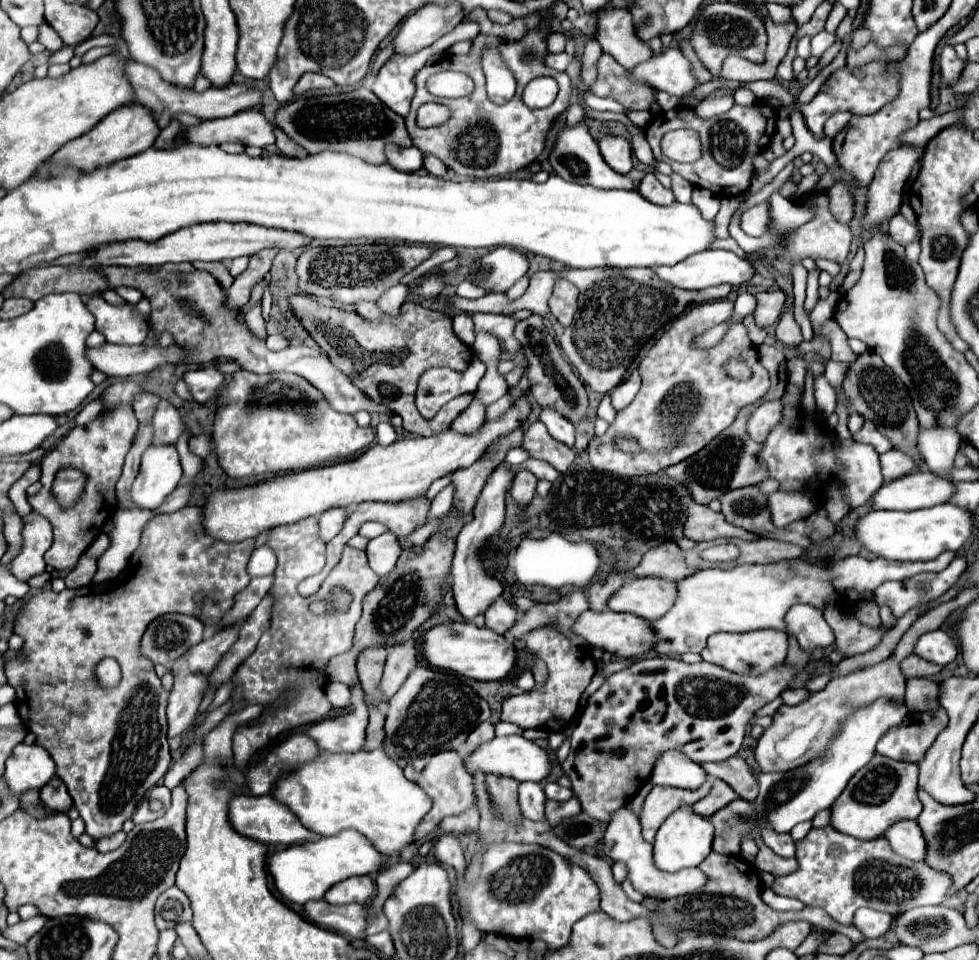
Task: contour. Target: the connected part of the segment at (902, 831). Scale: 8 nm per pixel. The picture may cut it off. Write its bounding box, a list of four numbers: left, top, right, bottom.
[883,821,927,861]

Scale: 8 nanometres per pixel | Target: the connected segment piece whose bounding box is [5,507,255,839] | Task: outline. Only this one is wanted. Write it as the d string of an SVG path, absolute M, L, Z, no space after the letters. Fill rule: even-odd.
M183 507L175 513L157 515L147 523L147 527L143 527L139 547L121 577L115 577L107 583L91 583L81 589L65 589L61 593L41 591L33 597L27 597L21 605L19 627L17 619L13 625L13 633L21 635L25 641L21 653L15 659L5 661L7 681L17 691L15 707L21 721L27 723L27 729L37 735L35 743L47 747L51 759L57 765L57 775L67 785L65 787L55 775L55 779L51 779L51 783L43 787L41 799L45 807L57 813L67 811L71 805L75 805L85 821L85 831L93 839L117 833L123 823L131 819L137 803L151 787L159 783L159 779L163 779L171 765L165 719L169 691L161 687L161 679L157 677L153 663L139 653L139 643L145 627L155 617L171 611L197 615L205 625L215 625L225 615L225 611L233 607L235 595L243 591L251 581L247 573L247 563L249 553L253 553L255 539L247 539L243 543L225 543L219 539L211 539L201 533L199 507ZM175 513L187 515L185 533L181 533L179 517ZM199 591L207 595L203 607L197 607L193 601L193 595ZM105 657L117 659L123 671L121 683L113 689L103 689L95 681L95 665Z

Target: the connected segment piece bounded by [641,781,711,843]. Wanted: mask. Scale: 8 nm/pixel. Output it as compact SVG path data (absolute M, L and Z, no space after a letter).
M711 781L703 783L703 787L695 791L675 789L675 787L653 787L645 799L641 811L641 827L645 841L653 843L655 833L659 831L661 823L681 807L691 807L699 799L703 799L711 791Z

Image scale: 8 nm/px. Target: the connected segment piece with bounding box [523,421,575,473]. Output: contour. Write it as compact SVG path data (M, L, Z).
M541 421L531 423L531 427L525 431L523 449L527 449L533 455L533 459L547 461L559 473L567 471L567 467L575 459L575 449L553 439Z

